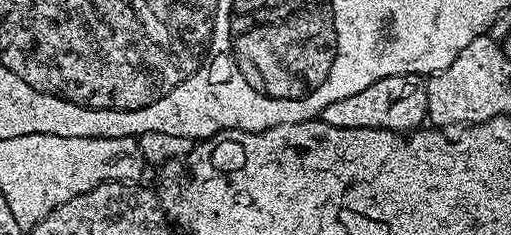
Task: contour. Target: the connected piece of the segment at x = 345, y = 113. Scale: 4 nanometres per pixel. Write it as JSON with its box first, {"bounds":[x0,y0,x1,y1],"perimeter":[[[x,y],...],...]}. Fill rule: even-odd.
{"bounds":[320,73,428,135],"perimeter":[[[417,73],[392,75],[372,83],[372,87],[364,87],[364,91],[356,91],[356,95],[348,95],[348,99],[336,99],[336,103],[328,103],[320,119],[332,127],[387,129],[406,135],[427,120],[428,98],[425,91],[426,82]]]}

